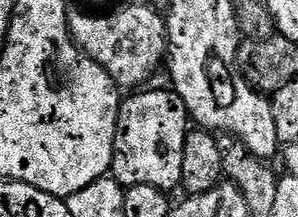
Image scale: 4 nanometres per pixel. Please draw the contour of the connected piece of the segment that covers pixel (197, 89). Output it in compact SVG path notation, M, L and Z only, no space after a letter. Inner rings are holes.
M186 82L182 87L177 87L176 92L182 97L187 115L193 121L195 118L198 121L195 123L199 127L217 132L219 135L235 134L238 137L235 139L245 146L255 158L261 160L277 159L280 154L280 139L276 132L276 120L271 99L259 96L254 92L250 92L250 95L242 94L243 87L239 86L234 82L228 83L219 98L214 95L214 86L210 82Z

